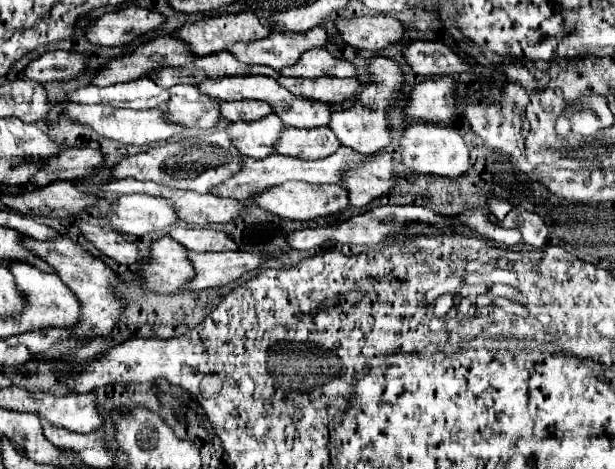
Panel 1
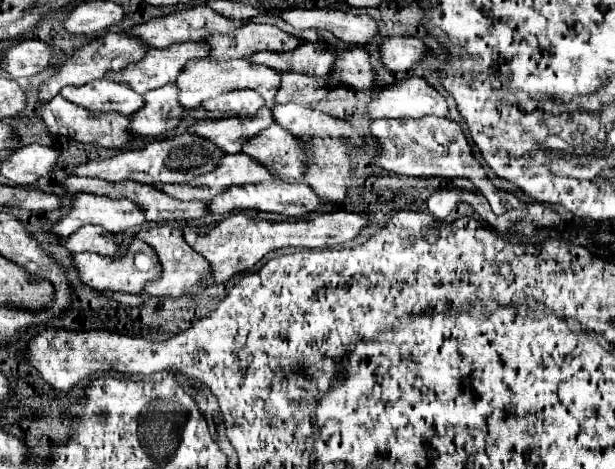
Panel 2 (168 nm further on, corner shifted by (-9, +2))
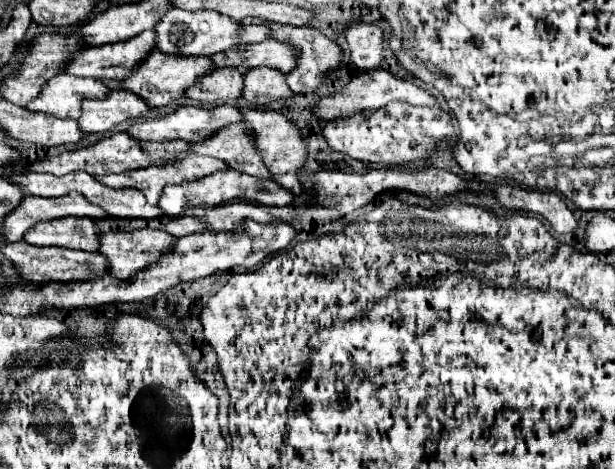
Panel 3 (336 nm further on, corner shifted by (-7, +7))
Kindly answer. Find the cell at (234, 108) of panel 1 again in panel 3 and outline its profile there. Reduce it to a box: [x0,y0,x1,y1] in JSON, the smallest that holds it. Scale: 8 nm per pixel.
[184,67,242,103]

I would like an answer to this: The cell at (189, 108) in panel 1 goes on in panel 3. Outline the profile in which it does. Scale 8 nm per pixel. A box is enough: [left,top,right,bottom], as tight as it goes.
[78,91,150,133]

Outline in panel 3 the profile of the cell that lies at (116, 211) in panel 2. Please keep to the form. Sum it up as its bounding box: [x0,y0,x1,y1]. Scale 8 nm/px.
[2,193,108,241]

